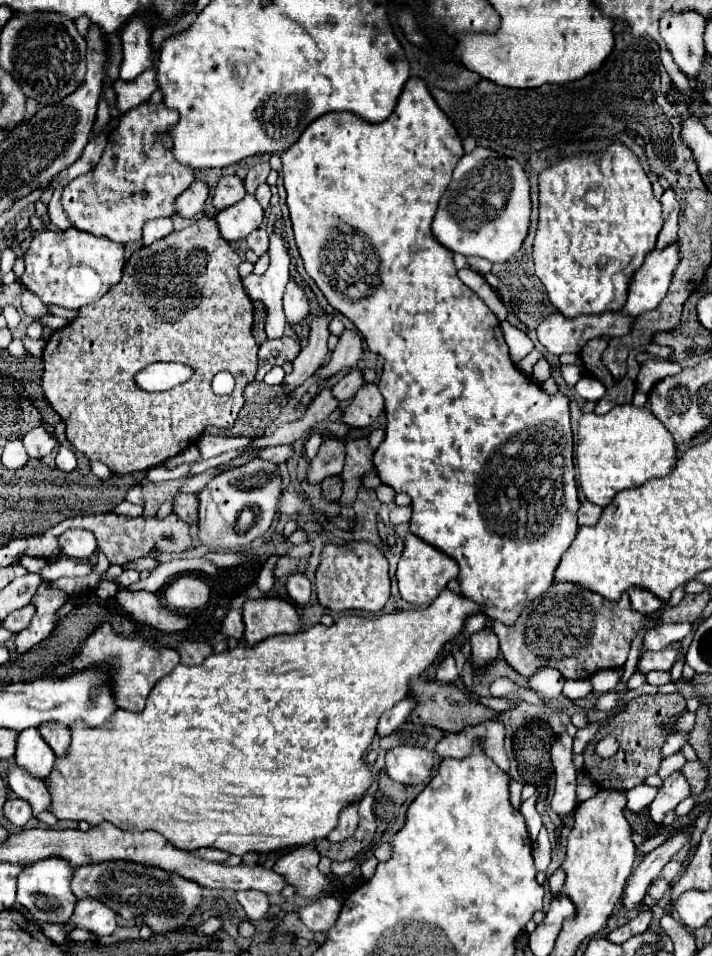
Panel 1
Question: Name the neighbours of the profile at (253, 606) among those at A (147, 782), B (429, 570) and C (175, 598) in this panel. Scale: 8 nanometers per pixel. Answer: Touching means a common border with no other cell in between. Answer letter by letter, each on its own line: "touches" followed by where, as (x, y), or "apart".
A: touches (271, 636)
B: apart
C: apart

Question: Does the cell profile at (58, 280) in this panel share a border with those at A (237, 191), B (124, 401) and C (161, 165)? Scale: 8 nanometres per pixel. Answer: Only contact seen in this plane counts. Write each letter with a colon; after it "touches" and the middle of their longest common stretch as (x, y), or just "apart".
A: apart
B: touches (108, 290)
C: touches (99, 235)

